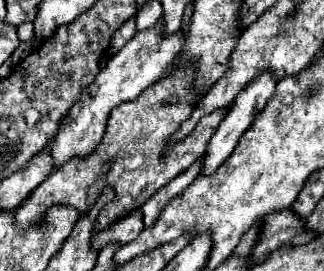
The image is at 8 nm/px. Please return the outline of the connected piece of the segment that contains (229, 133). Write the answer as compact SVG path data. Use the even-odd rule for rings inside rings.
M260 73L260 77L256 77L256 81L252 81L252 85L248 85L248 89L244 89L244 93L240 93L240 97L236 97L236 101L234 101L234 103L230 105L230 109L228 109L226 119L220 123L220 127L216 129L214 137L212 137L210 143L208 143L206 153L202 155L202 159L204 159L202 173L204 173L204 175L214 173L214 171L232 155L232 151L236 149L240 137L246 133L246 129L252 125L254 117L266 107L266 103L268 103L270 97L274 95L274 89L276 89L276 79L272 77L272 73Z

